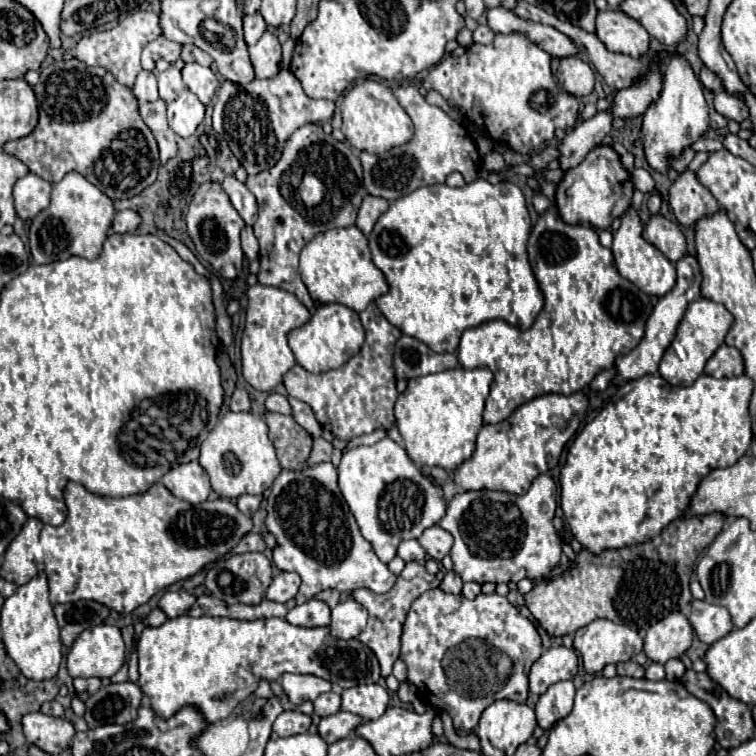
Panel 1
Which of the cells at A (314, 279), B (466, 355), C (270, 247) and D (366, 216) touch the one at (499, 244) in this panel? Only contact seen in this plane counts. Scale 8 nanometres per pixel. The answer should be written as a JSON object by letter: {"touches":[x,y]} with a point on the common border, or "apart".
{"A":{"touches":[378,268]},"B":{"touches":[506,320]},"C":"apart","D":{"touches":[378,218]}}

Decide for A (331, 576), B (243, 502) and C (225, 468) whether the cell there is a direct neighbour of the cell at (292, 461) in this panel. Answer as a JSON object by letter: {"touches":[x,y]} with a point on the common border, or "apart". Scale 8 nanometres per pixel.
{"A":{"touches":[294,471]},"B":"apart","C":{"touches":[272,443]}}

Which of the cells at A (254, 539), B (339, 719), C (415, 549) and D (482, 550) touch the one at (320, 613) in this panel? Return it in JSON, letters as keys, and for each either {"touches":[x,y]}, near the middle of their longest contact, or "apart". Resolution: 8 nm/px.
{"A":"apart","B":"apart","C":"apart","D":"apart"}

